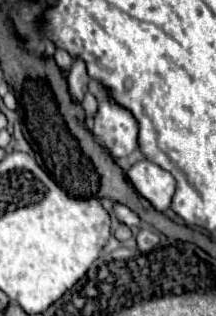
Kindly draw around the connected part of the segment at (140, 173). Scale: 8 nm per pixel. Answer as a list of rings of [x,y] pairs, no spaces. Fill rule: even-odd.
[[[141,161],[127,171],[127,177],[157,211],[169,209],[171,197],[175,193],[175,179],[171,173],[151,161]]]

